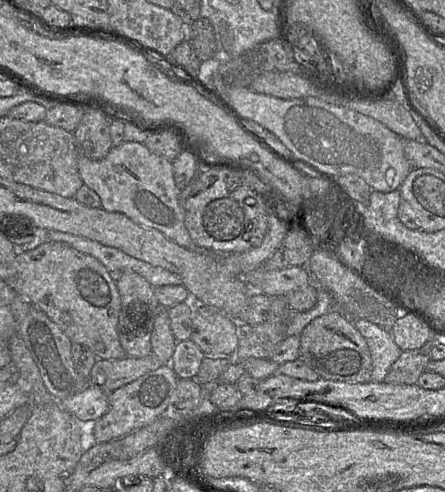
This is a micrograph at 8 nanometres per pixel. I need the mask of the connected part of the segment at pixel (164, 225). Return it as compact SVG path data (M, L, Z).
M122 142L100 160L79 154L77 165L83 184L100 197L102 209L122 213L137 225L156 229L184 248L197 247L185 227L185 213L179 203L181 190L174 180L172 161L151 152L144 144Z

